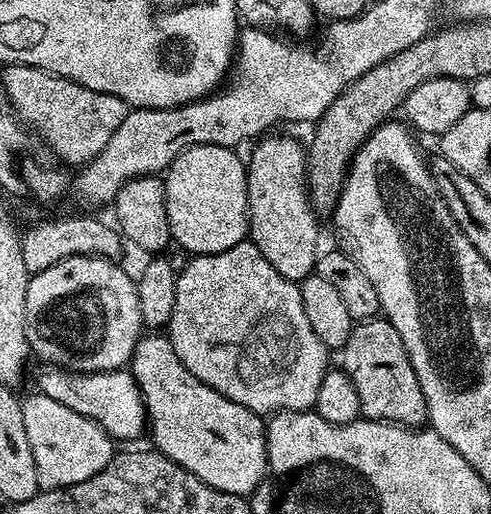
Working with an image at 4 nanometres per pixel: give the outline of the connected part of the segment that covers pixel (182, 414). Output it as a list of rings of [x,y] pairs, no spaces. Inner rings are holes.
[[[142,336],[133,352],[131,372],[145,403],[147,433],[153,436],[152,448],[219,491],[236,497],[253,494],[269,468],[265,442],[266,422],[247,407],[219,395],[219,391],[195,379],[195,375],[183,367],[179,355],[175,355],[175,347],[171,347],[168,336]]]

